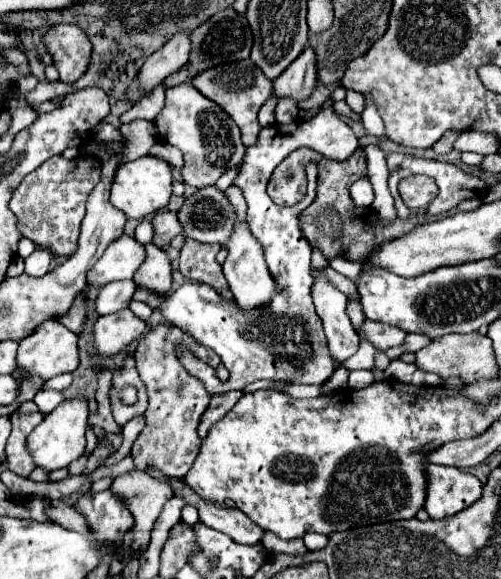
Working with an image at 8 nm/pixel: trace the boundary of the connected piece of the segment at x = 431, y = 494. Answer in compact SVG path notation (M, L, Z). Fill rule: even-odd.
M428 463L424 509L432 519L444 519L470 507L482 495L482 483L466 469Z

